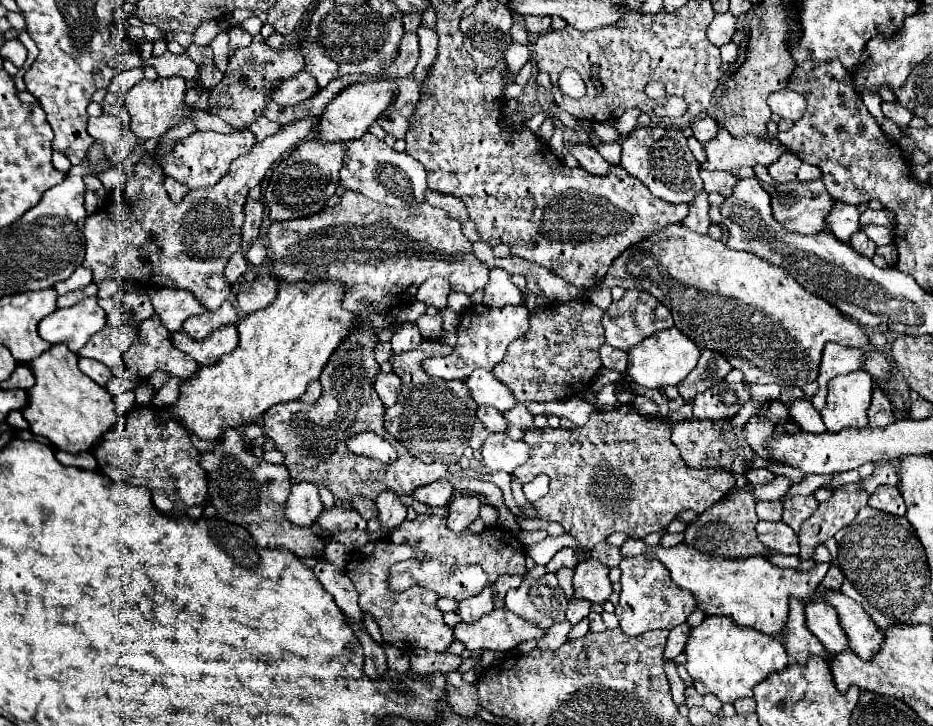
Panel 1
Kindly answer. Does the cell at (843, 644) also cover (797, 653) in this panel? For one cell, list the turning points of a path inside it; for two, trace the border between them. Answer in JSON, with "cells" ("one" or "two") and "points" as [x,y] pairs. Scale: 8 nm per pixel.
{"cells":"two","points":[[805,605],[807,628],[821,641],[821,644],[823,644],[823,646],[825,646],[825,648],[829,652],[831,652],[831,654],[834,655]]}

